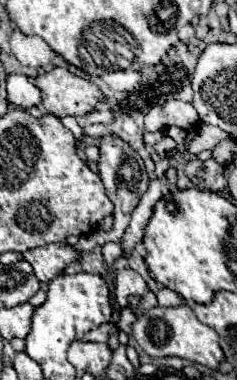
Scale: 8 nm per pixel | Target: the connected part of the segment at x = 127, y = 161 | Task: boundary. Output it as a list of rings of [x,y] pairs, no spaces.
[[[105,136],[105,138],[99,138],[99,150],[101,150],[101,162],[99,162],[99,176],[107,188],[107,196],[109,200],[115,204],[115,224],[109,232],[105,232],[101,229],[97,229],[90,234],[81,235],[79,242],[73,246],[75,250],[84,253],[95,248],[95,246],[101,246],[105,242],[119,242],[125,228],[129,226],[129,220],[131,220],[131,212],[133,208],[139,204],[141,196],[145,194],[147,186],[149,186],[149,178],[147,178],[147,172],[145,172],[145,166],[143,166],[143,160],[141,156],[127,144],[123,142],[121,138],[115,138],[115,136]]]

